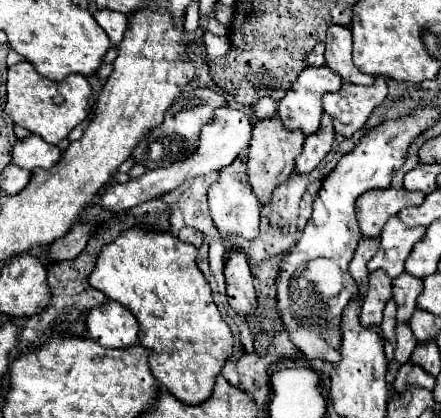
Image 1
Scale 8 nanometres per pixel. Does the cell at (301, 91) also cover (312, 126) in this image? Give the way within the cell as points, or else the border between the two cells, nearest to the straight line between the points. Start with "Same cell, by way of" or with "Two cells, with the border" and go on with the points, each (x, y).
Same cell, by way of (313, 109)

